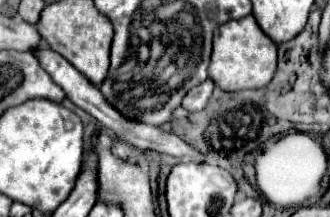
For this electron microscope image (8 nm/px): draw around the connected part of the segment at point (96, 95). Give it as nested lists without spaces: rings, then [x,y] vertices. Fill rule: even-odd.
[[[38,46],[36,50],[32,50],[32,54],[36,56],[36,60],[40,62],[40,66],[52,76],[52,80],[56,84],[60,84],[66,92],[66,98],[72,100],[78,108],[86,110],[88,114],[92,114],[104,128],[108,128],[112,134],[116,134],[120,140],[124,140],[126,144],[130,144],[132,148],[138,148],[138,150],[154,150],[158,154],[170,154],[170,156],[178,156],[178,158],[196,158],[196,160],[202,160],[200,154],[196,154],[184,140],[180,140],[178,136],[170,134],[170,132],[164,132],[156,126],[150,126],[150,124],[140,124],[140,120],[134,120],[134,118],[128,118],[124,116],[120,110],[116,110],[106,98],[104,94],[94,86],[94,84],[88,84],[88,80],[84,80],[84,76],[80,76],[80,72],[76,72],[76,68],[72,68],[72,64],[68,64],[68,60],[64,60],[60,54],[52,52],[50,48],[42,48]]]

